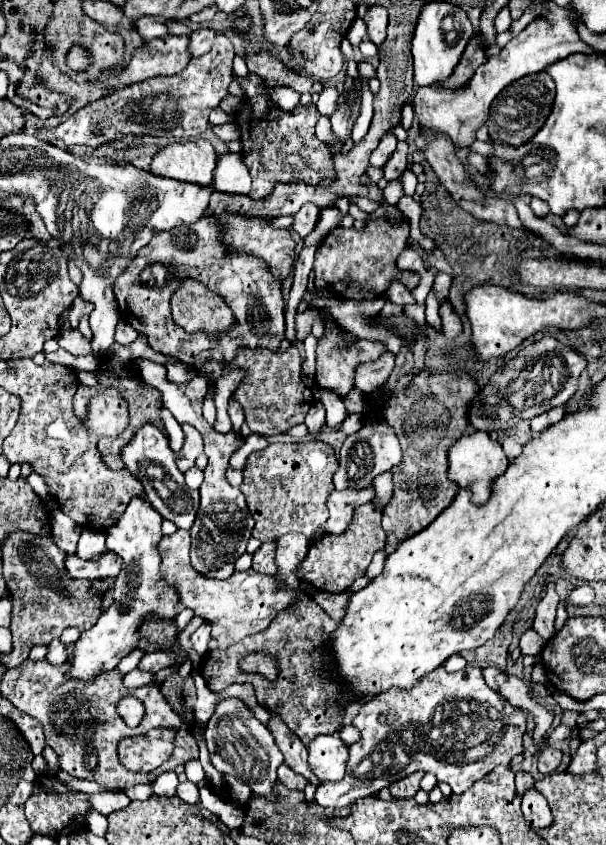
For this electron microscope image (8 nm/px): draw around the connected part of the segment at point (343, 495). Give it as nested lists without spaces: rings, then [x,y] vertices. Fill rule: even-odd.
[[[368,486],[364,490],[332,490],[332,494],[328,496],[328,510],[330,510],[330,518],[324,524],[324,532],[326,534],[340,534],[342,530],[346,530],[346,526],[350,524],[352,512],[354,508],[372,502],[374,500],[374,486]]]

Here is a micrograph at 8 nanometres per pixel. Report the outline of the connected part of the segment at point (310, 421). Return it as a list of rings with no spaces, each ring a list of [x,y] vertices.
[[[314,402],[312,410],[306,414],[306,426],[310,434],[318,434],[322,424],[324,424],[324,406],[320,402]]]

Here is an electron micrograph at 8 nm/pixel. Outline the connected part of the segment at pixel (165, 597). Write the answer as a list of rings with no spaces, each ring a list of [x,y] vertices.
[[[132,498],[120,520],[106,530],[108,550],[116,552],[124,562],[120,574],[116,576],[114,602],[102,614],[96,626],[84,630],[76,640],[74,652],[68,658],[70,670],[66,672],[66,678],[92,682],[106,670],[116,668],[118,662],[138,646],[134,630],[138,628],[138,622],[142,622],[146,614],[156,614],[156,618],[176,618],[178,596],[174,594],[174,590],[170,590],[170,586],[162,582],[162,576],[158,574],[160,554],[156,550],[156,544],[162,538],[160,524],[162,516],[158,514],[158,510],[154,510],[154,506],[150,506],[150,502],[146,502],[146,498]]]

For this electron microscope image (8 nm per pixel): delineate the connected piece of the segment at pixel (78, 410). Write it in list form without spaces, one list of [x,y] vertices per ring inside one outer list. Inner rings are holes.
[[[83,385],[79,386],[74,396],[73,406],[74,406],[74,413],[82,420],[85,420],[86,418],[85,412],[87,410],[87,405],[90,399],[91,395],[85,394],[85,386]]]

